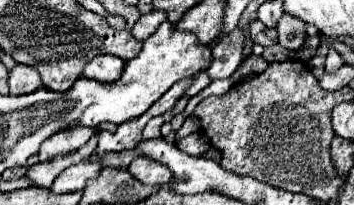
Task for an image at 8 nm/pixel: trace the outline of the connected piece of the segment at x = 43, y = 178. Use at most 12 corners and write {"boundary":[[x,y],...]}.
{"boundary":[[100,129],[78,151],[34,163],[26,171],[36,187],[52,181],[96,151]]}

